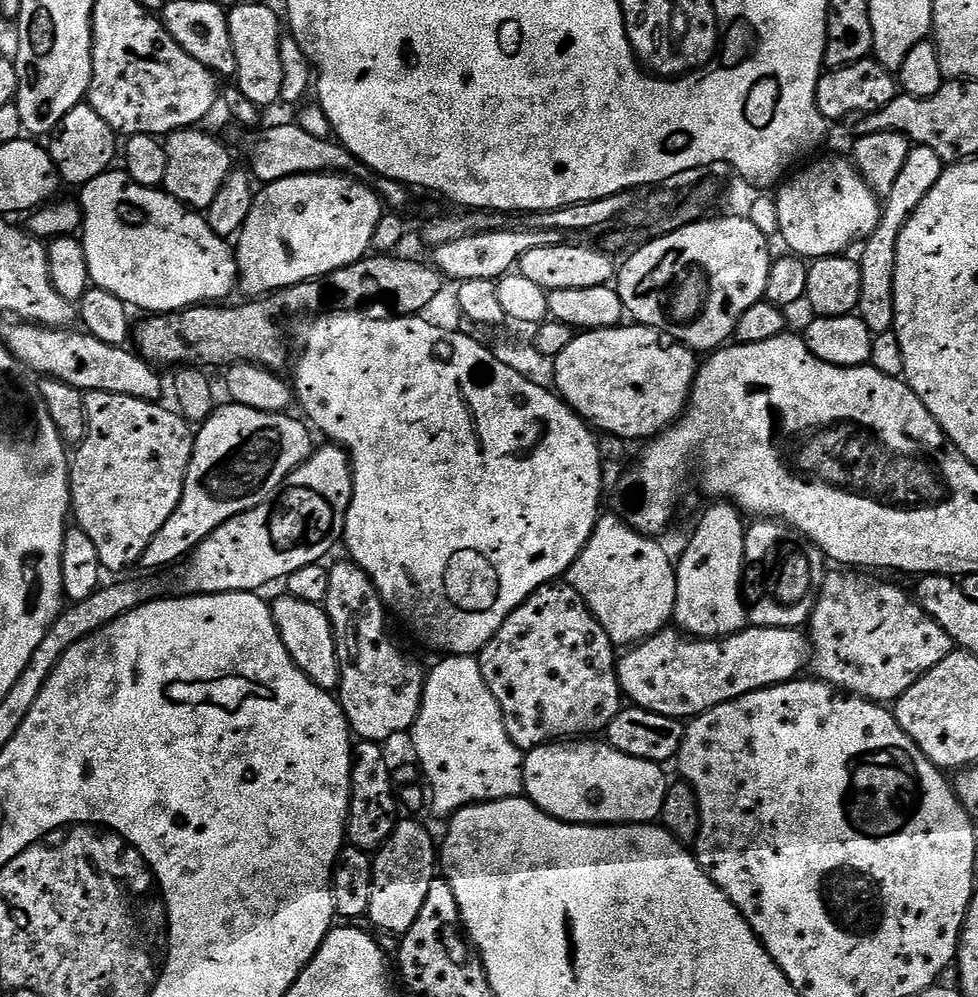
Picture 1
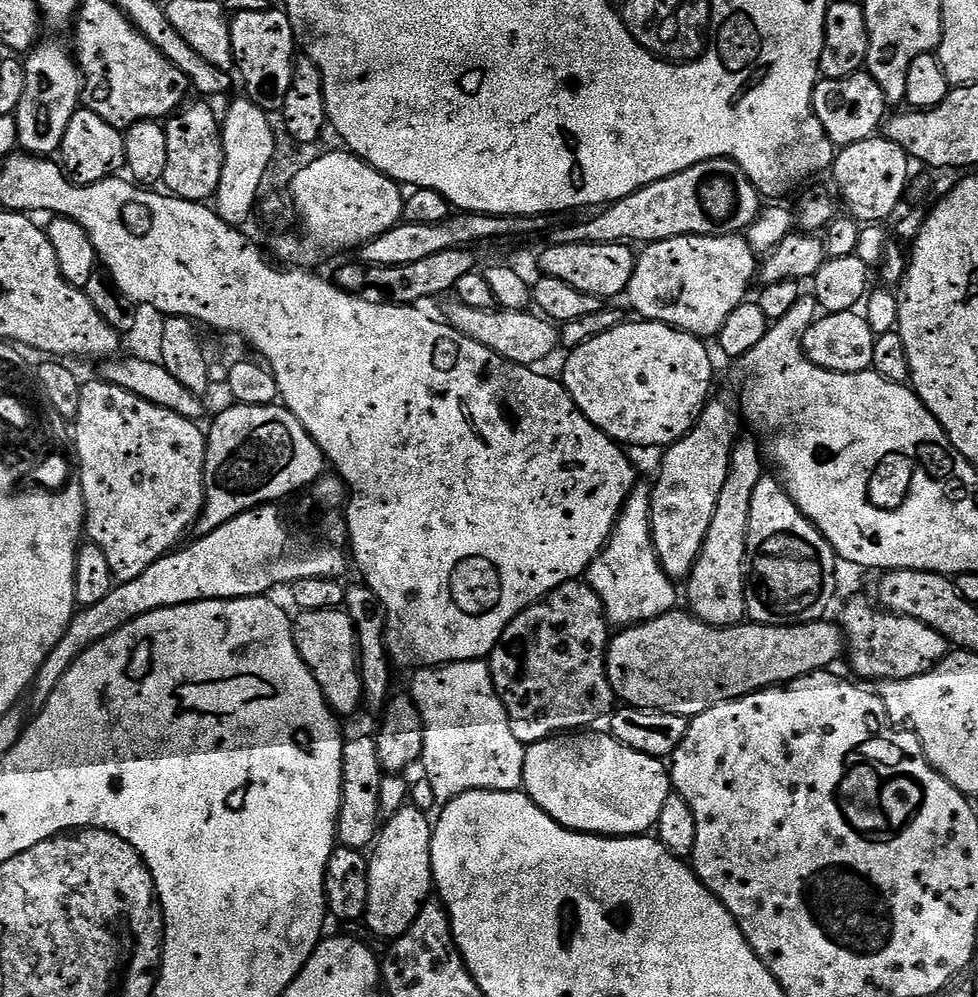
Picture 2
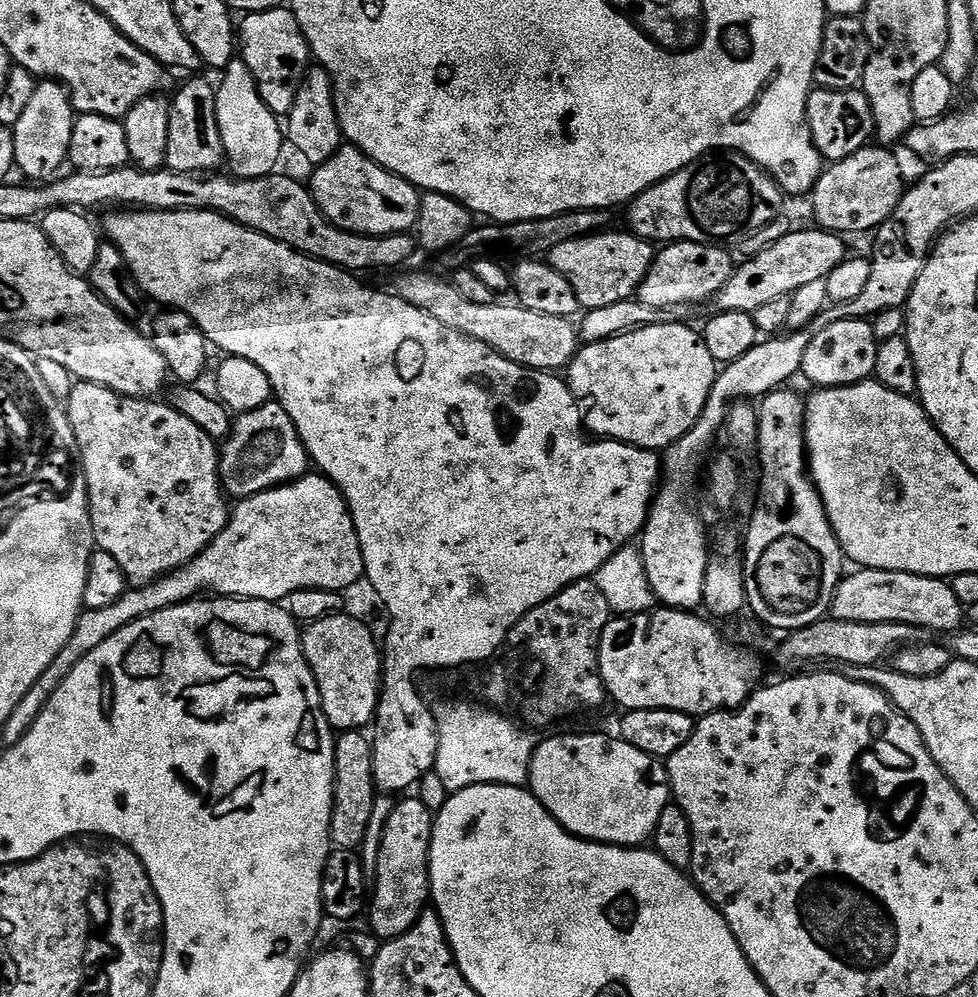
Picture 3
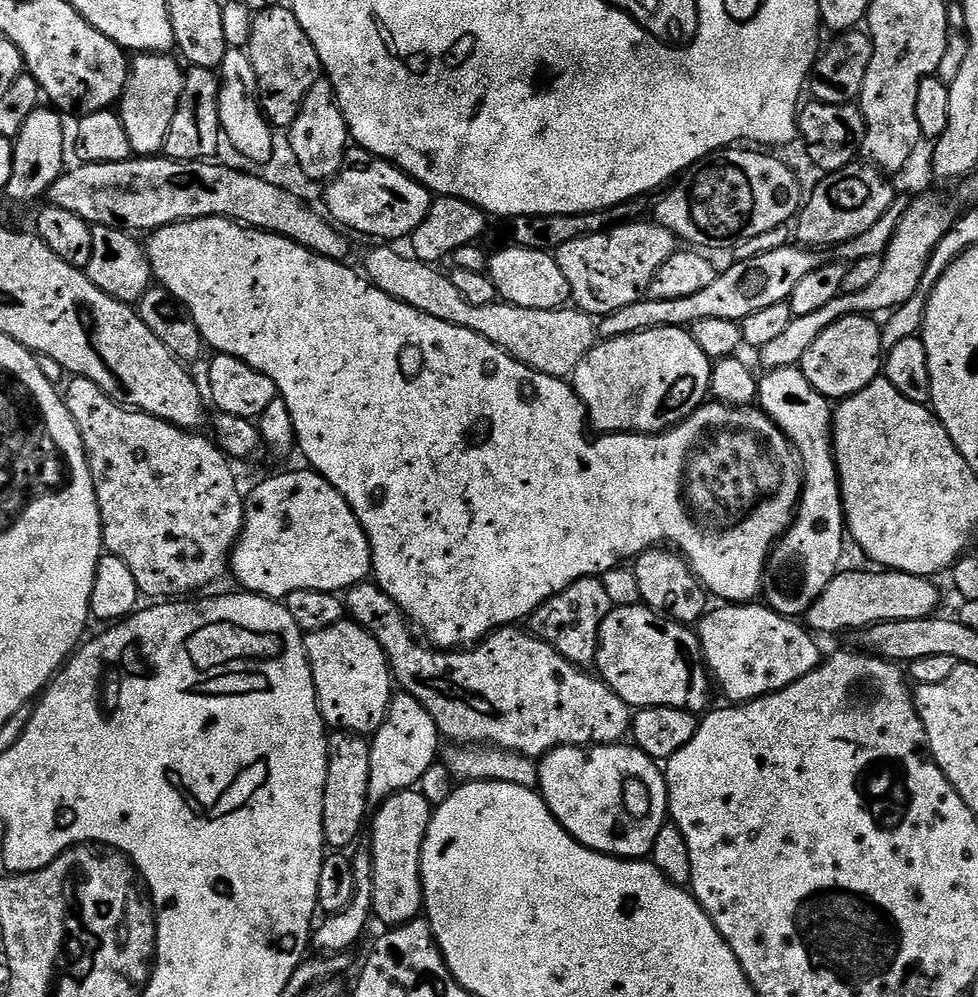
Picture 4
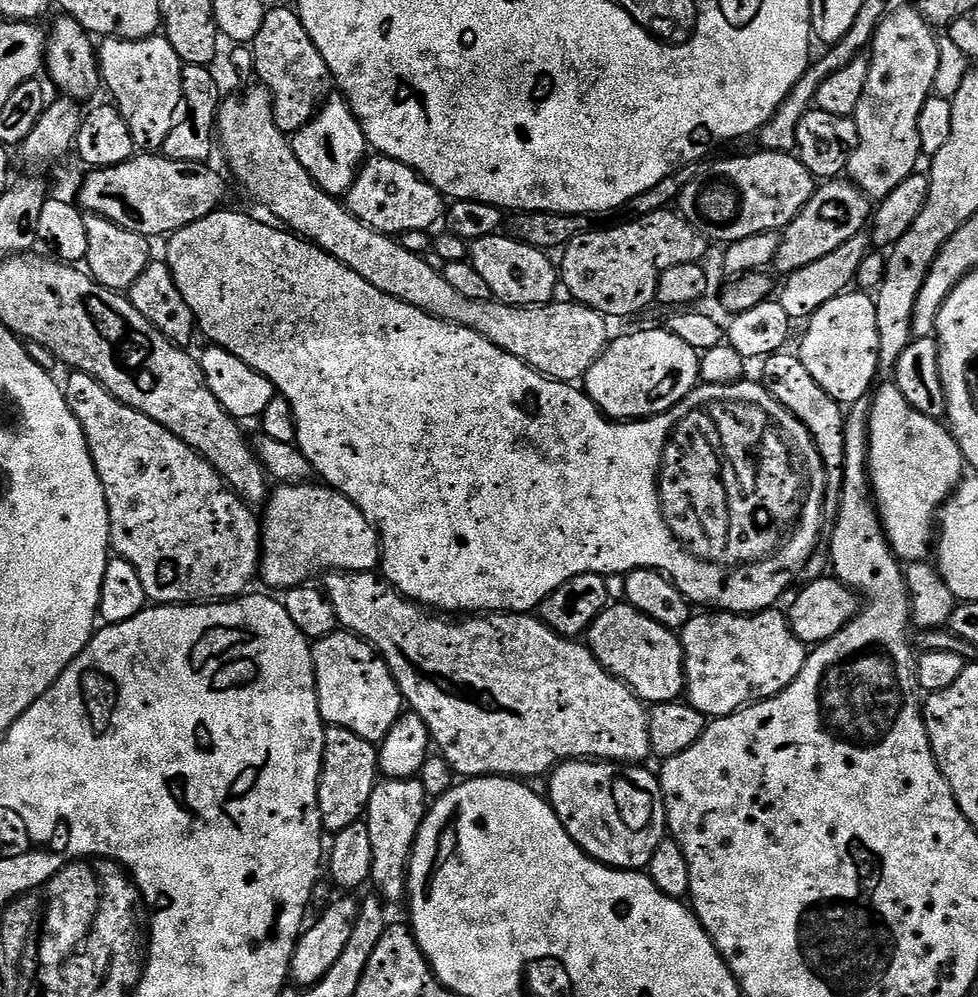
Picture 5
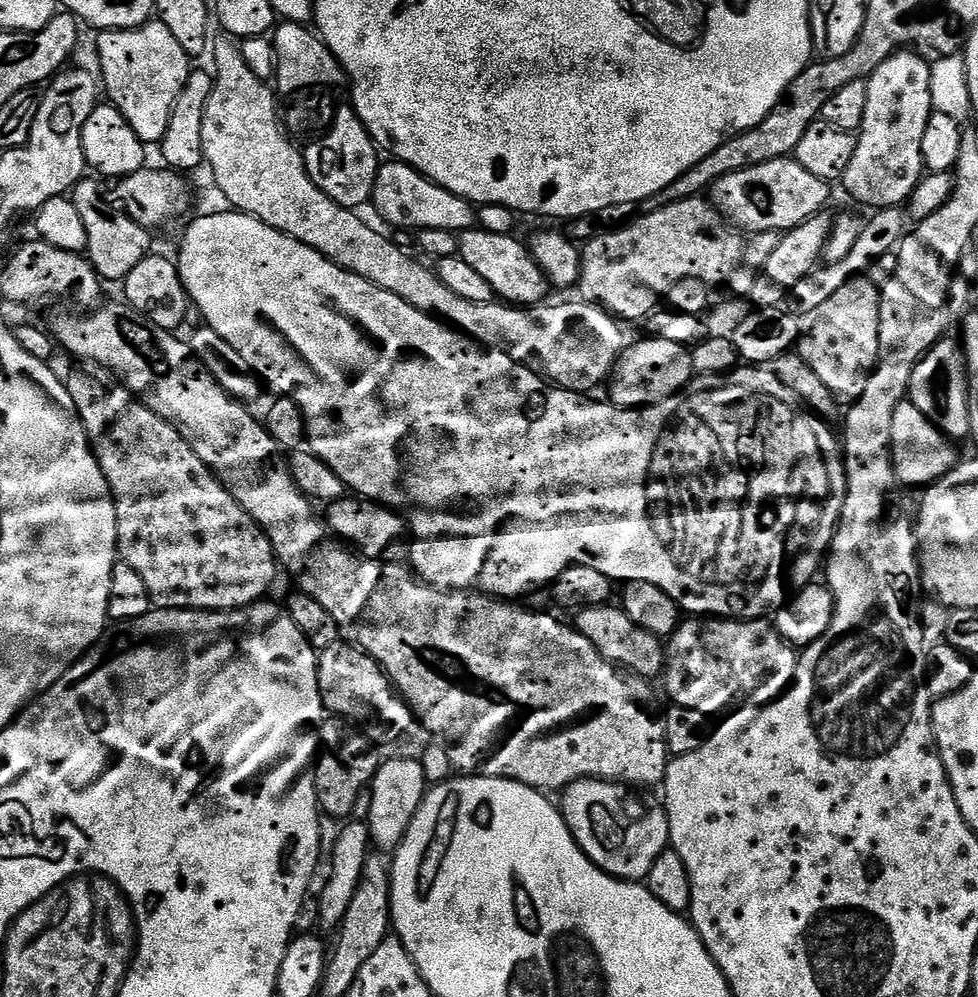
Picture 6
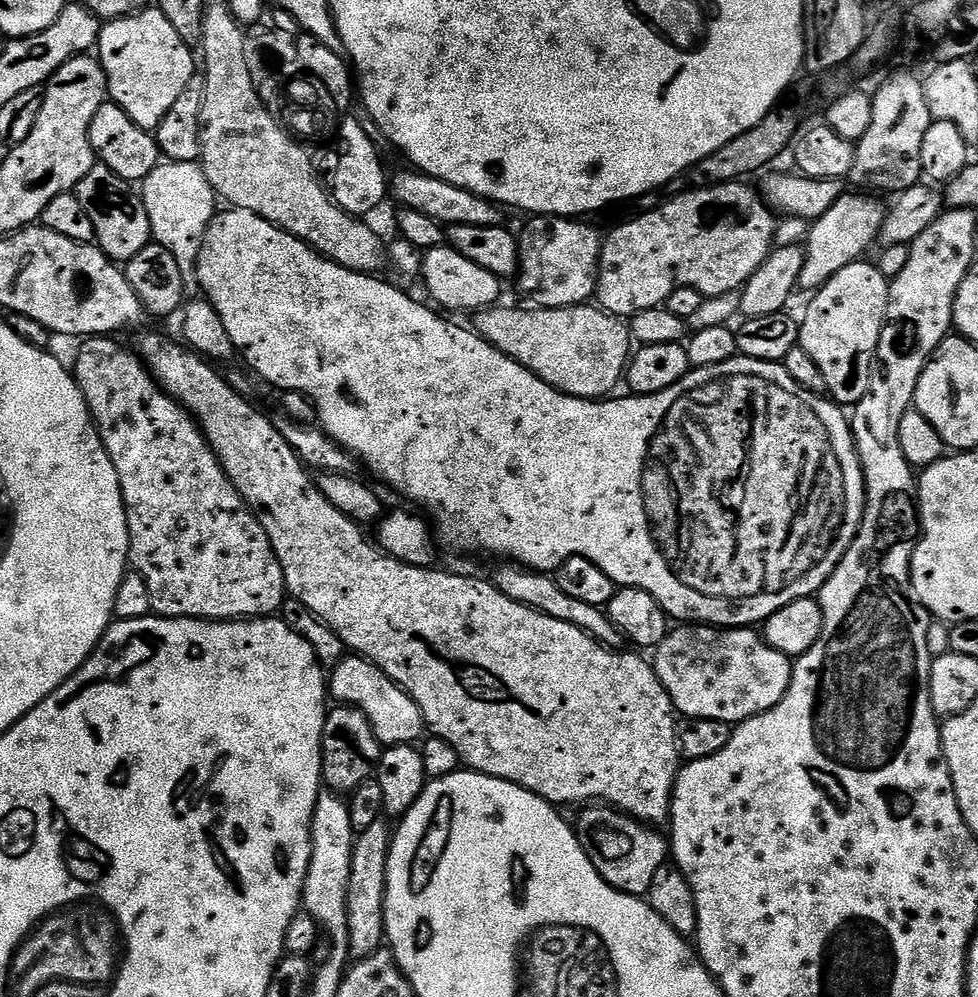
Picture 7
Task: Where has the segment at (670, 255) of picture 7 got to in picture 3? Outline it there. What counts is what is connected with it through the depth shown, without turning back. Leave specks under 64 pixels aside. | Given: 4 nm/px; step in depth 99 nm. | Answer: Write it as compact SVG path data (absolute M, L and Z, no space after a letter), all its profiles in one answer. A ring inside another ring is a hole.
M605 230L595 236L574 238L574 242L562 242L548 253L547 263L552 265L578 294L581 309L591 310L598 306L614 306L614 302L631 300L639 293L640 283L652 269L654 248L651 243L632 235L627 230Z

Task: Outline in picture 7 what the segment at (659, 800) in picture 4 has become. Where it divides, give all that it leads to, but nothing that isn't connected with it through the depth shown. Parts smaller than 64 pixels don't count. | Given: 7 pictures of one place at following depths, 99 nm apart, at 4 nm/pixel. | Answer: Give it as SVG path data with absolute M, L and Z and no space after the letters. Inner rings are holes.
M588 806L581 812L584 813L581 814L580 821L575 821L574 824L576 836L580 840L582 850L588 855L600 877L612 888L617 888L619 892L623 892L625 896L647 897L654 874L658 874L658 870L669 859L669 841L665 837L663 840L656 833L659 831L655 827L642 824L633 816L628 816L625 812L617 812L611 806Z

